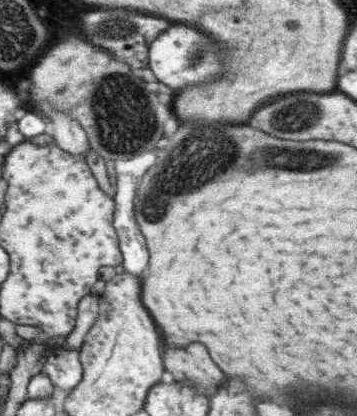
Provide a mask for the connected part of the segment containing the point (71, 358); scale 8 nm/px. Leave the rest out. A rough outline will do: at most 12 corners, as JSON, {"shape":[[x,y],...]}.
{"shape":[[54,347],[39,373],[71,390],[82,373],[79,348]]}

